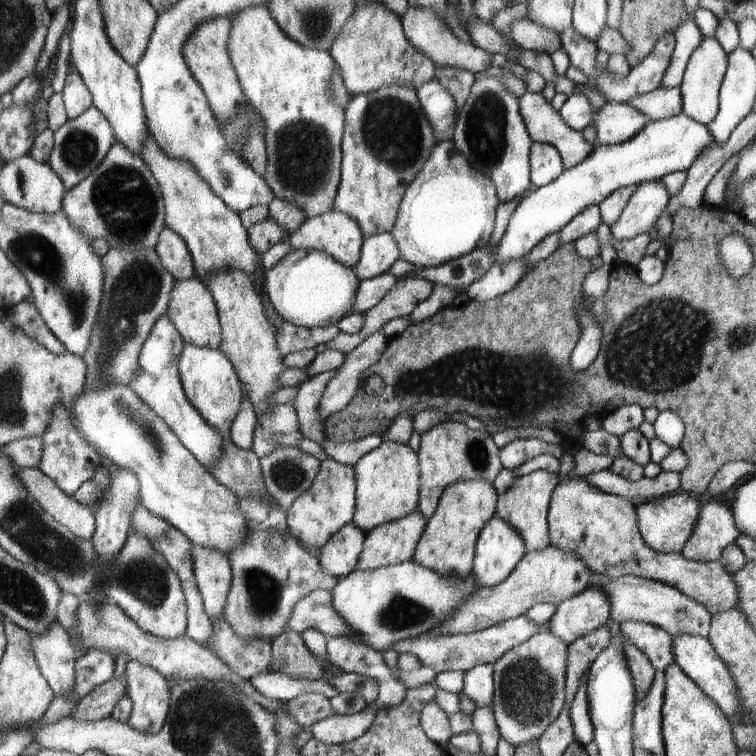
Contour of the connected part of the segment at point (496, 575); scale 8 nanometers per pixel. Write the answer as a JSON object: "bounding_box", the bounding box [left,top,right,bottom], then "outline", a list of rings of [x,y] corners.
{"bounding_box":[472,515,526,589],"outline":[[[494,515],[488,524],[480,531],[475,546],[474,562],[472,566],[472,576],[478,582],[477,589],[492,588],[497,584],[502,584],[508,576],[514,572],[516,566],[526,554],[526,544],[520,538],[520,534],[499,516]]]}

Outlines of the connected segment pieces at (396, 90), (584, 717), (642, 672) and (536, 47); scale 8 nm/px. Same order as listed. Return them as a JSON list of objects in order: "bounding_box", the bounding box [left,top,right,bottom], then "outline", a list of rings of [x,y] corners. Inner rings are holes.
[{"bounding_box":[334,84,438,240],"outline":[[[396,84],[378,88],[376,92],[350,98],[345,112],[344,136],[342,137],[342,168],[334,210],[348,214],[360,226],[364,240],[374,234],[391,233],[394,228],[399,204],[412,179],[424,168],[438,136],[420,108],[417,91]]]},{"bounding_box":[570,675,594,746],"outline":[[[584,675],[584,680],[576,692],[574,697],[574,702],[570,705],[570,720],[572,720],[572,726],[574,726],[574,736],[576,736],[576,742],[580,746],[588,746],[594,738],[594,730],[592,726],[592,721],[590,720],[590,713],[588,712],[588,694],[586,694],[586,678],[587,675]]]},{"bounding_box":[624,640,656,700],"outline":[[[628,640],[624,642],[624,656],[626,656],[626,662],[628,662],[628,668],[633,678],[636,700],[642,700],[652,686],[656,670],[644,652]]]},{"bounding_box":[510,17,562,54],"outline":[[[527,17],[512,22],[510,36],[524,50],[532,50],[532,52],[552,54],[562,48],[561,38],[557,32],[538,26]]]}]

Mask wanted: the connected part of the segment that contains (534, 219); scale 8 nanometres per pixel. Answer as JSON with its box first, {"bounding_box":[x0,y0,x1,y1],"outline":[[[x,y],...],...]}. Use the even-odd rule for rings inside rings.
{"bounding_box":[496,112,719,264],"outline":[[[683,112],[666,119],[650,121],[634,138],[618,145],[600,145],[580,164],[566,169],[556,180],[543,187],[535,187],[516,206],[506,228],[506,234],[498,243],[496,261],[500,264],[524,258],[536,245],[562,230],[578,212],[600,204],[614,190],[626,186],[647,183],[676,171],[687,172],[692,162],[714,146],[719,146],[706,125],[694,122]]]}

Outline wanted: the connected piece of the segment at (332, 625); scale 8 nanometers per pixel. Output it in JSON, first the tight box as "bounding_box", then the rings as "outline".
{"bounding_box":[286,590,356,642],"outline":[[[316,590],[300,598],[292,608],[286,628],[299,633],[319,630],[325,637],[342,635],[351,637],[356,642],[352,628],[348,628],[348,624],[344,624],[344,620],[340,620],[332,608],[332,591],[328,590]]]}

